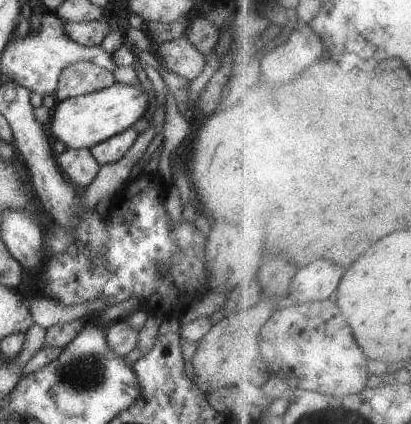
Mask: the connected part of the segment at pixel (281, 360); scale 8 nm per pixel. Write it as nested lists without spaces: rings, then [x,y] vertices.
[[[328,299],[303,305],[292,306],[292,302],[289,304],[290,308],[286,304],[286,310],[282,308],[273,314],[261,334],[261,344],[256,353],[261,374],[273,378],[282,385],[288,385],[289,388],[303,388],[337,397],[360,394],[368,389],[368,382],[373,374],[370,358],[362,350],[352,324],[336,301]]]

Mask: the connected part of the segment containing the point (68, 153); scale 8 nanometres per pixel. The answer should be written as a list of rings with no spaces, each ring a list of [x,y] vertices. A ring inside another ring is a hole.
[[[67,148],[55,157],[62,174],[78,188],[86,188],[96,178],[101,167],[89,148]]]

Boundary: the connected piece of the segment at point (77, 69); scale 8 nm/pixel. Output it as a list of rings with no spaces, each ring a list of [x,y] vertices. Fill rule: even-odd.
[[[73,62],[63,68],[52,95],[56,102],[63,101],[108,88],[116,81],[115,76],[109,70],[93,62]]]

